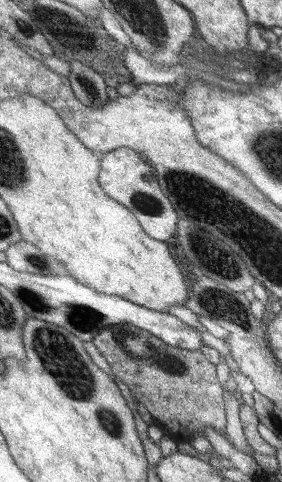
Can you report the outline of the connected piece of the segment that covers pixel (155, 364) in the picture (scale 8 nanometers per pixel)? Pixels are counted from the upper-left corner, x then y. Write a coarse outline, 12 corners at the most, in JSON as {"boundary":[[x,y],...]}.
{"boundary":[[134,324],[93,343],[176,443],[226,432],[216,365]]}

